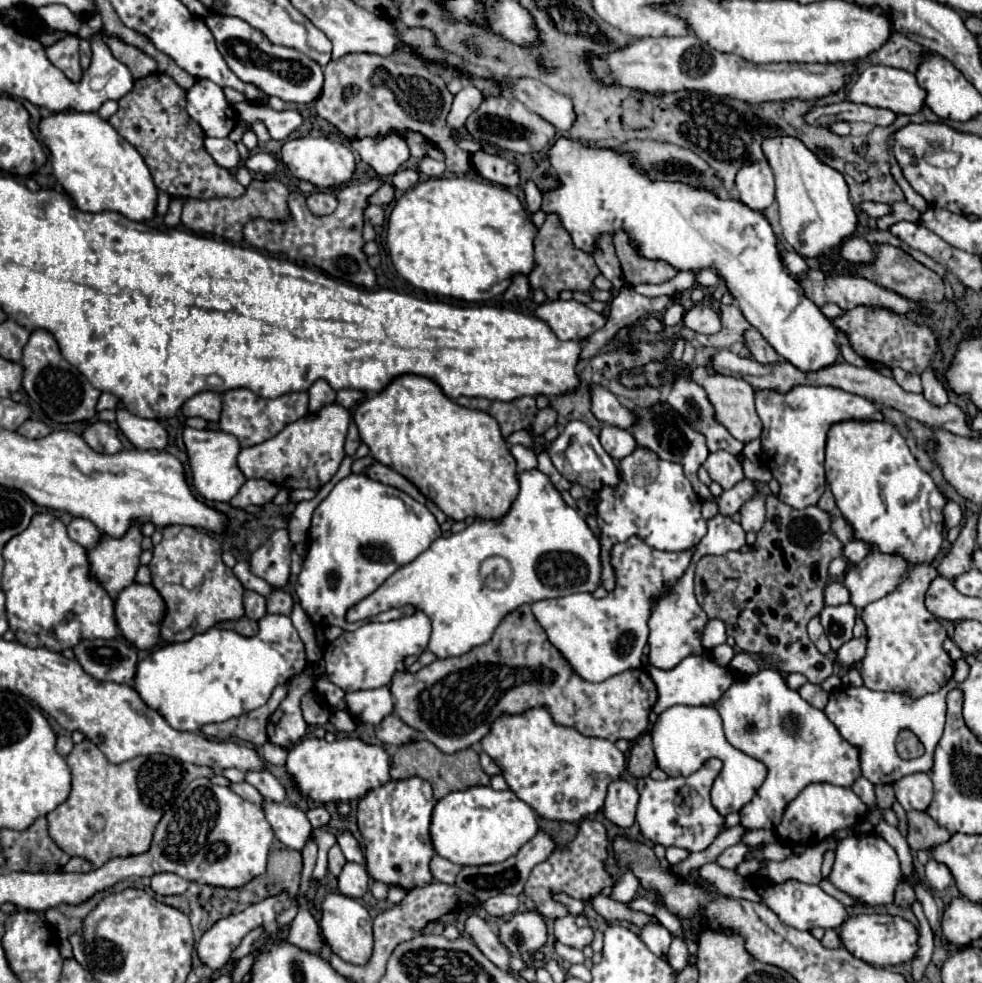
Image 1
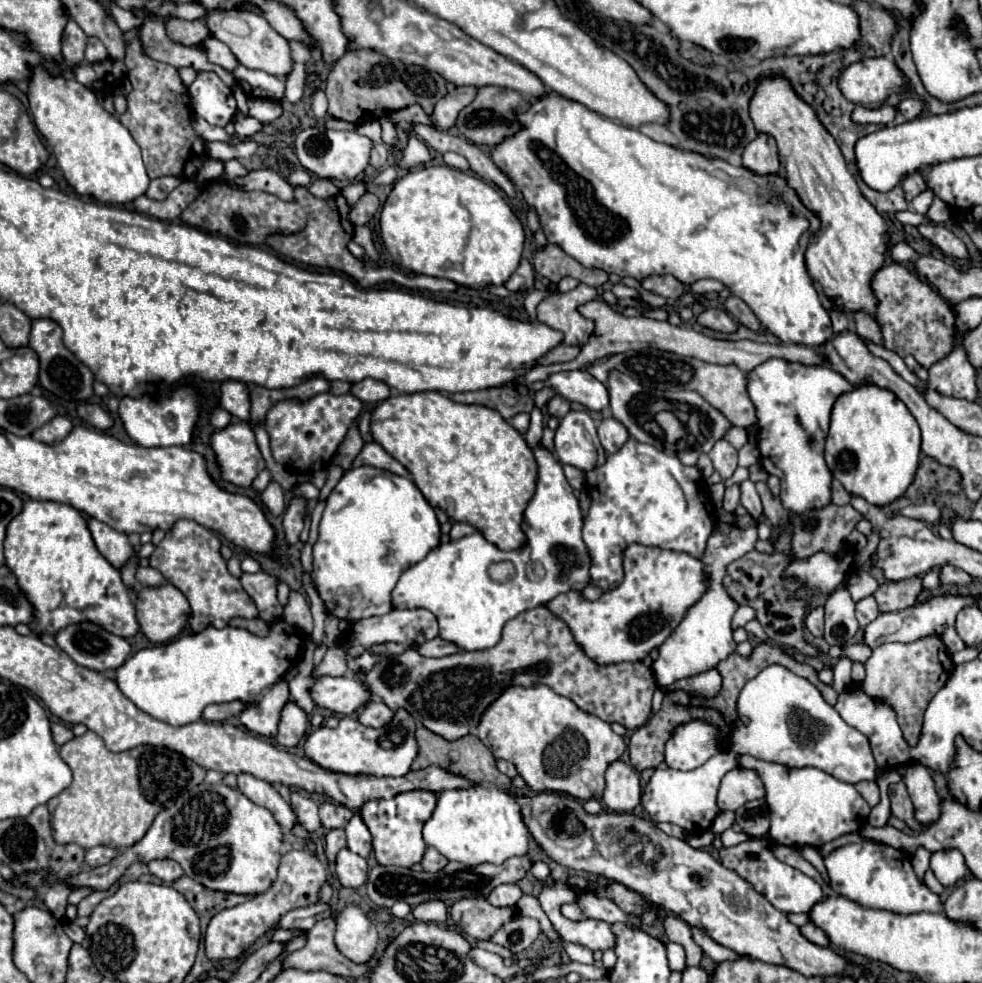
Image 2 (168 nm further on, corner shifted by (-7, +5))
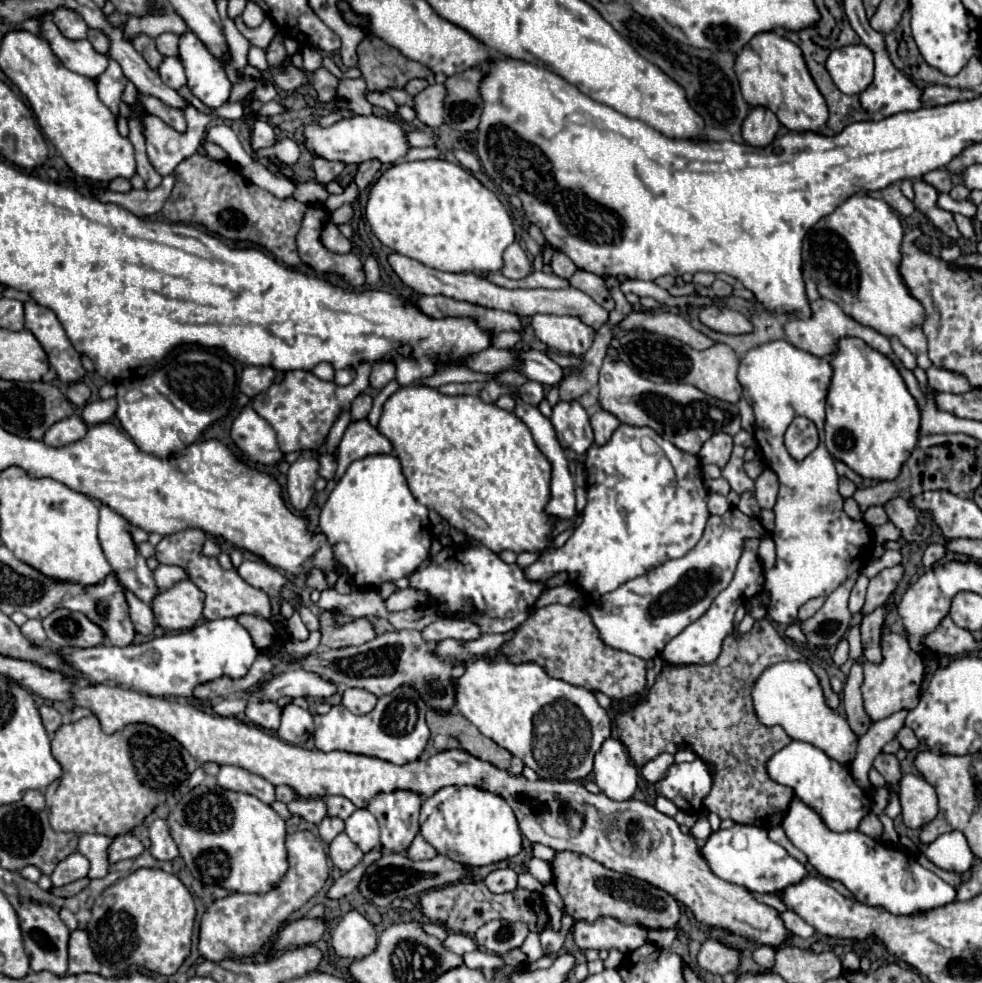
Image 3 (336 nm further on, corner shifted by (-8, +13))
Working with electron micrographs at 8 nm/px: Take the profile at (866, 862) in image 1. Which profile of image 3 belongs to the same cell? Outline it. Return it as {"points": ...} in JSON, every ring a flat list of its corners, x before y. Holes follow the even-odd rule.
{"points":[[796,798,782,820,782,828,792,844,808,856,808,862,822,876,840,880,862,904,882,906,892,914,914,914,950,904,956,898,956,890,934,872,922,868,914,854,904,852,898,846,888,846,862,832,828,832,828,828,820,824,820,816,816,816,810,808,804,808,804,804]]}

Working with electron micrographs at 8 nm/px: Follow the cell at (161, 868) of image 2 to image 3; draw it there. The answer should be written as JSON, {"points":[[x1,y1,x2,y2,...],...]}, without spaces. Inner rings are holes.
{"points":[[160,818,160,820,154,820,152,826,150,826,150,854,160,860,160,862,172,862,176,856,178,856,178,848,168,832,168,826,166,822]]}

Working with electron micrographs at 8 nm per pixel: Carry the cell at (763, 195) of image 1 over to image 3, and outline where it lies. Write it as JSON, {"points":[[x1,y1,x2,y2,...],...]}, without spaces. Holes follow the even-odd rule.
{"points":[[756,106,752,108,750,116,742,124,742,138,748,146,764,148,772,144,772,140,778,134,778,128,780,128,780,122,774,116,774,112,768,112,766,108]]}

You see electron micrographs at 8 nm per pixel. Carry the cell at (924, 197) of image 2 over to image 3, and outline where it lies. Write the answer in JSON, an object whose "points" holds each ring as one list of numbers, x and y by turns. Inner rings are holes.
{"points":[[936,170,936,172,926,172,922,180,930,186,934,186,940,194,948,194,952,188,952,176,948,170]]}

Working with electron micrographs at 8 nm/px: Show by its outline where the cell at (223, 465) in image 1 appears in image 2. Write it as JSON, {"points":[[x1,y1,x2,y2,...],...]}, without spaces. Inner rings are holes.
{"points":[[229,424,211,436,211,448,217,454,221,474,235,486,251,486,255,476,265,468,255,434,249,424]]}

